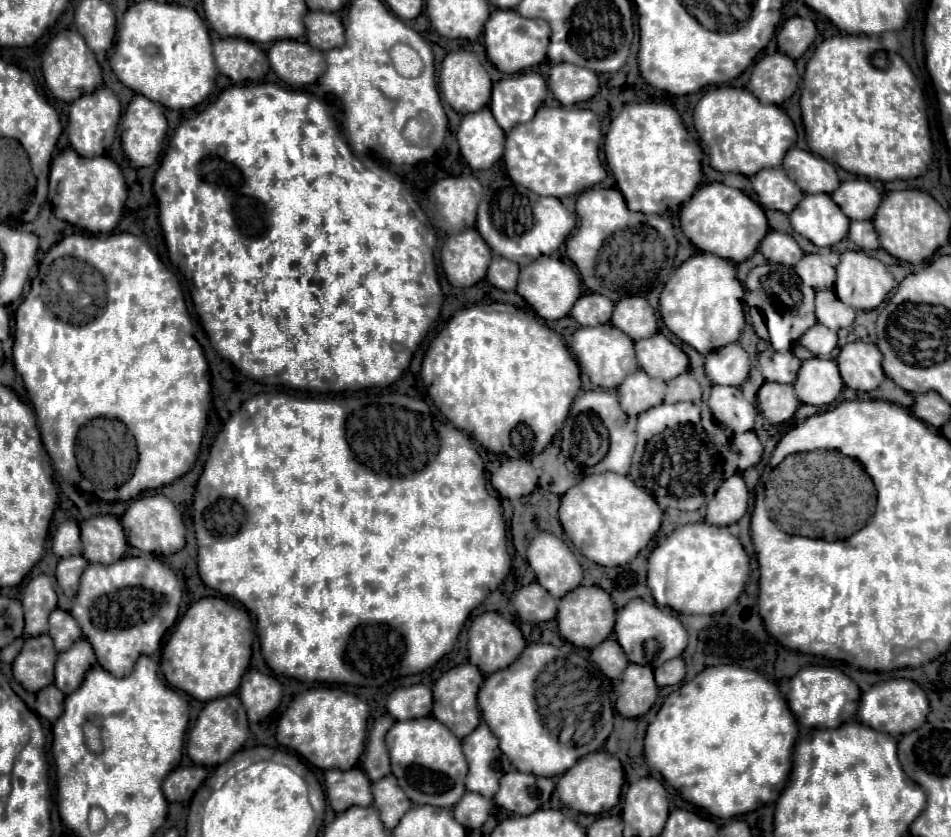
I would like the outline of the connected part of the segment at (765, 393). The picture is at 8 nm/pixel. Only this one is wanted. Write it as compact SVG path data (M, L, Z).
M764 382L758 390L758 408L772 424L782 424L794 416L800 400L796 398L792 384Z

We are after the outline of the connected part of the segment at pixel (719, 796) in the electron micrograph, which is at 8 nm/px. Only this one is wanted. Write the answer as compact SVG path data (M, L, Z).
M710 666L664 700L656 720L646 730L644 754L648 766L660 772L684 800L709 816L736 818L756 810L760 804L778 800L792 768L790 752L796 736L796 720L776 684L742 666Z

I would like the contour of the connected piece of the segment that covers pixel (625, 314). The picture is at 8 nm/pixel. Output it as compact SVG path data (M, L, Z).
M642 296L622 298L616 304L610 322L616 328L620 328L624 334L628 334L632 340L650 338L658 330L656 314L654 314L652 306L646 302L646 298L642 298Z

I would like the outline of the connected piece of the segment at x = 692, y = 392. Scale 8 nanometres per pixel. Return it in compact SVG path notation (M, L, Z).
M680 374L676 378L672 378L672 382L668 382L668 390L666 390L666 398L664 402L698 402L702 396L700 384L688 374Z

